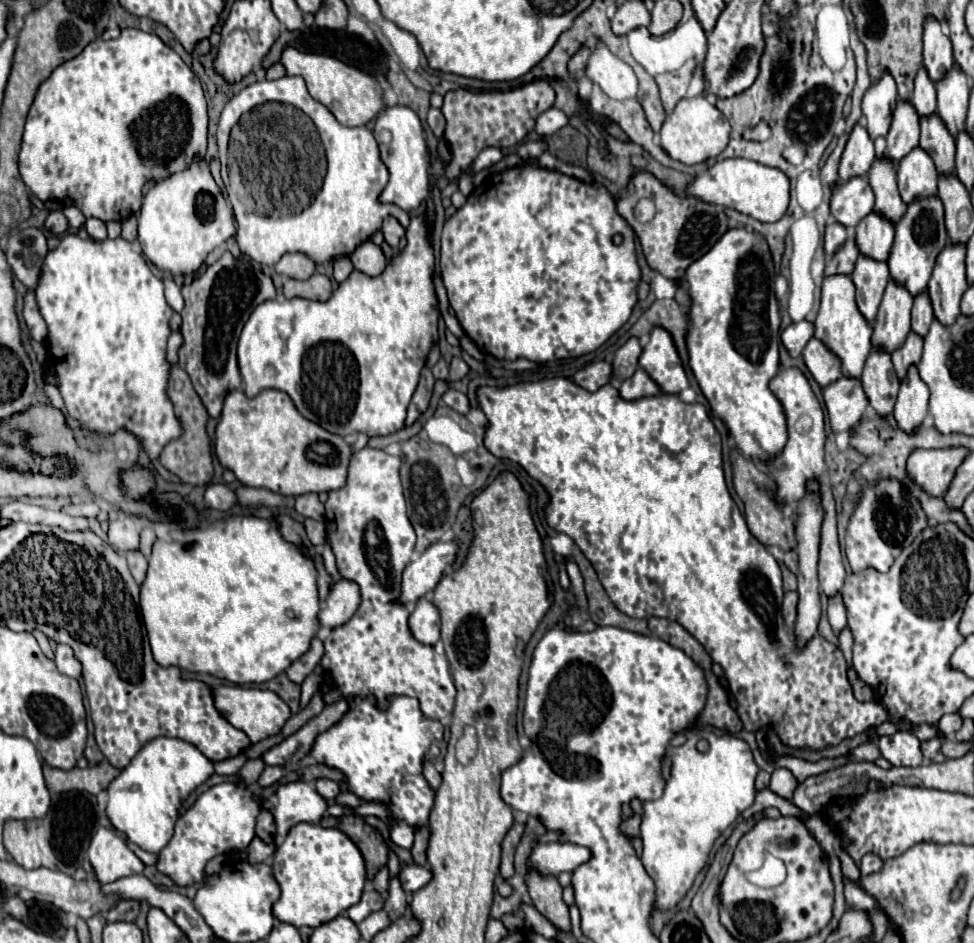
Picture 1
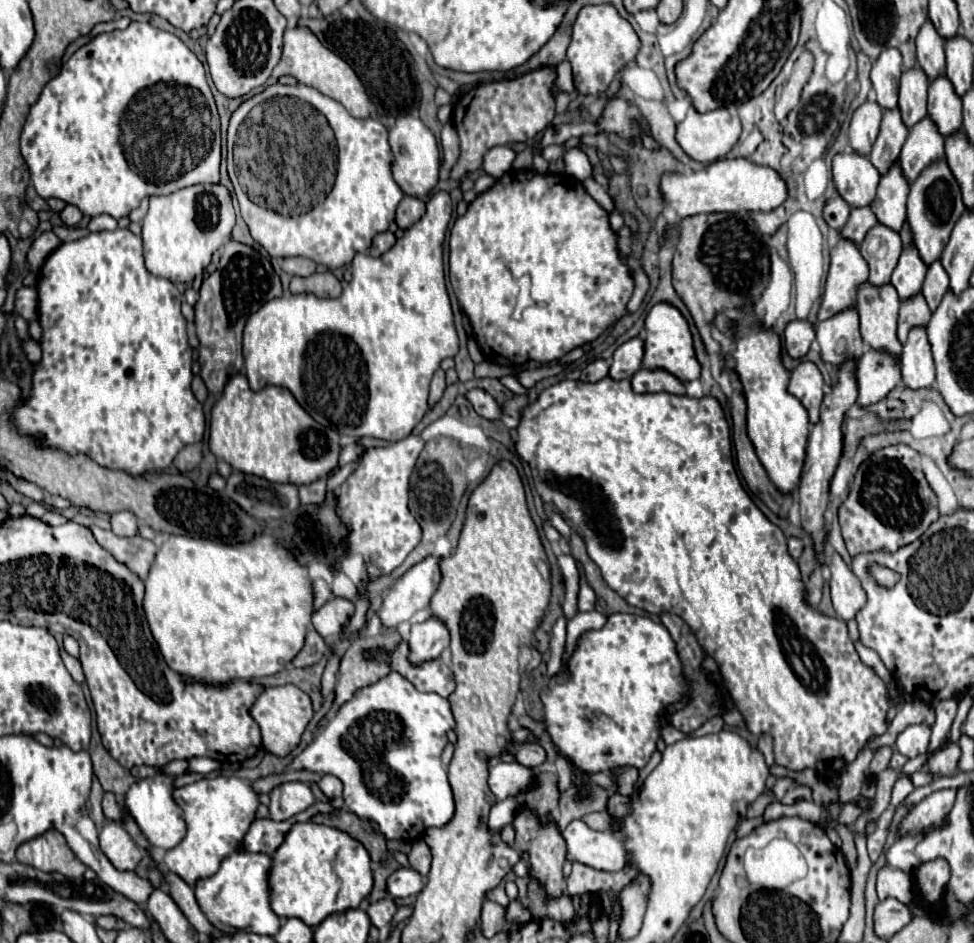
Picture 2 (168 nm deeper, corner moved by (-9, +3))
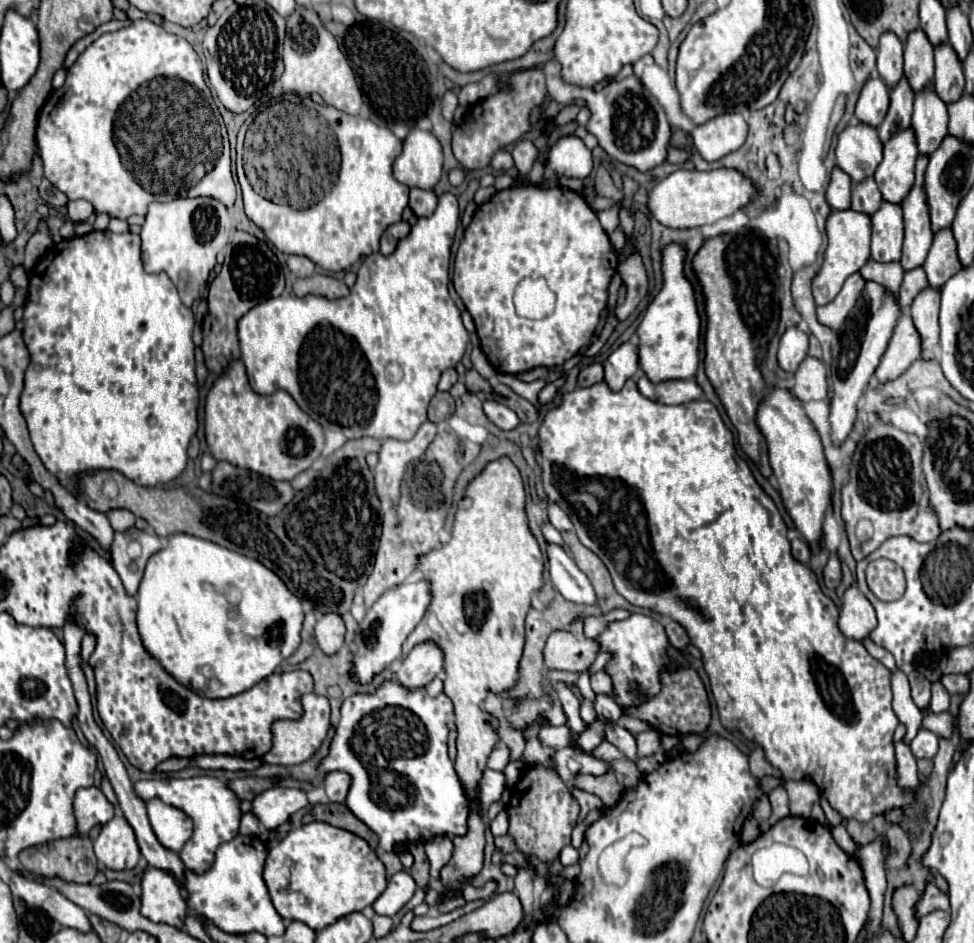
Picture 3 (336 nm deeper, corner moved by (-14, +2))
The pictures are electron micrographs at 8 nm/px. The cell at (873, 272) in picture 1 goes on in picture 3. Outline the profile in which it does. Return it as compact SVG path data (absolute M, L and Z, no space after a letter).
M882 202L880 210L872 216L872 258L876 262L896 262L902 256L902 240L904 240L904 228L902 228L902 208L890 202Z

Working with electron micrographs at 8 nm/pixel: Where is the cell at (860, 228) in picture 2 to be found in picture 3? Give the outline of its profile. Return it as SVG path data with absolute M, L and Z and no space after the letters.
M870 178L862 184L854 184L854 188L852 188L852 210L862 210L862 214L872 216L880 204L882 204L882 196L880 196L880 190L878 190L874 178Z

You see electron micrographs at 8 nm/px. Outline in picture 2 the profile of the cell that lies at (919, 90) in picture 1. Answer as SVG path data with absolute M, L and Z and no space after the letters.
M927 19L921 25L919 35L917 35L917 63L921 65L921 69L925 69L929 79L941 75L943 69L945 69L945 49L943 49L943 45L945 45L945 41L937 33L931 19Z

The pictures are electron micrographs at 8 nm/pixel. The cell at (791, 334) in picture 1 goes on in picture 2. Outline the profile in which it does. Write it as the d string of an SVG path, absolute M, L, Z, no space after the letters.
M791 321L783 331L783 345L793 359L805 357L813 339L815 327L809 321Z

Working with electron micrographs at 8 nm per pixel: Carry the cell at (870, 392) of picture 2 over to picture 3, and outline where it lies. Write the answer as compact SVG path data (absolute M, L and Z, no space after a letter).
M902 314L898 318L898 326L894 326L894 334L888 342L886 354L878 364L878 370L876 370L878 382L888 384L896 380L918 358L920 358L920 336L912 324L910 314Z

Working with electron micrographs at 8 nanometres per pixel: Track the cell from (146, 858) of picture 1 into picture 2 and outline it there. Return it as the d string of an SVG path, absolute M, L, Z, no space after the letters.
M105 793L105 795L103 795L103 813L105 813L107 819L121 821L123 809L121 809L121 805L117 803L117 797L115 797L113 793Z

